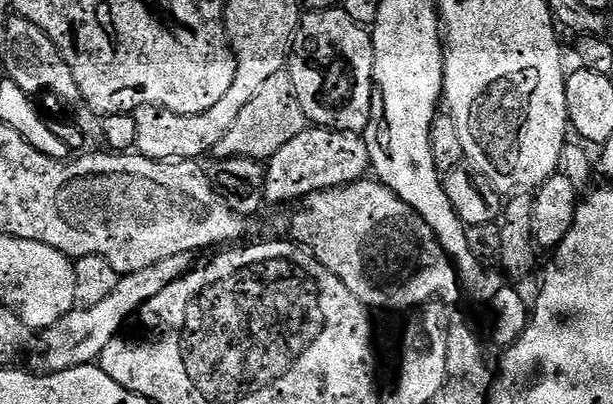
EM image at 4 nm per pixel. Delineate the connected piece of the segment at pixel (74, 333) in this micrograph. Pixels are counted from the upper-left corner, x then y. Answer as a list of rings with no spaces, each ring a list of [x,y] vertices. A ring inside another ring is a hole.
[[[178,253],[176,257],[166,257],[152,266],[135,270],[134,273],[119,276],[114,289],[105,299],[93,307],[81,309],[73,308],[68,314],[63,315],[54,325],[45,328],[42,332],[42,359],[47,372],[65,371],[66,369],[89,366],[99,360],[102,349],[110,343],[116,334],[119,334],[126,318],[139,310],[141,304],[156,297],[158,293],[192,270],[193,256]]]

